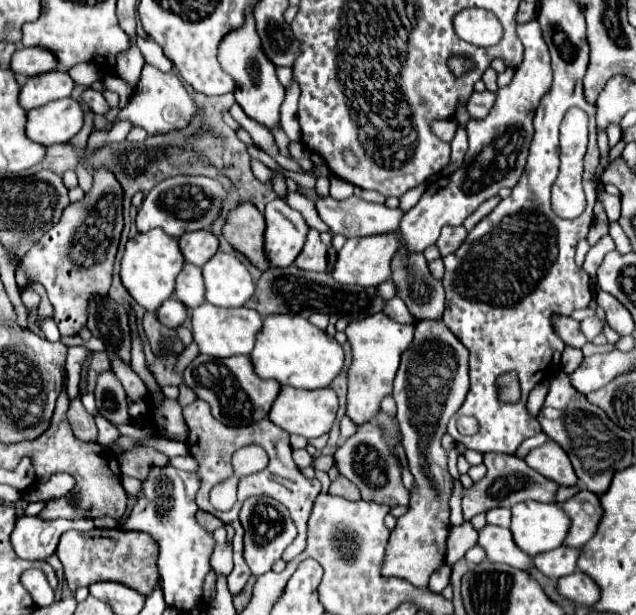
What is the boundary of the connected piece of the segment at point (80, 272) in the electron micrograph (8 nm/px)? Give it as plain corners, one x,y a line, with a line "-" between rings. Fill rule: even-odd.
101,167
93,175
93,189
81,201
69,205
63,211
59,225
49,229
29,251
29,255
23,257
23,263
19,263
19,287
25,287
27,279
39,281
45,287
49,301
55,307
53,319
63,337
77,335
81,327
85,327
89,299
93,297
93,293
105,295
111,287
113,261
123,229
121,201
123,191
115,175

